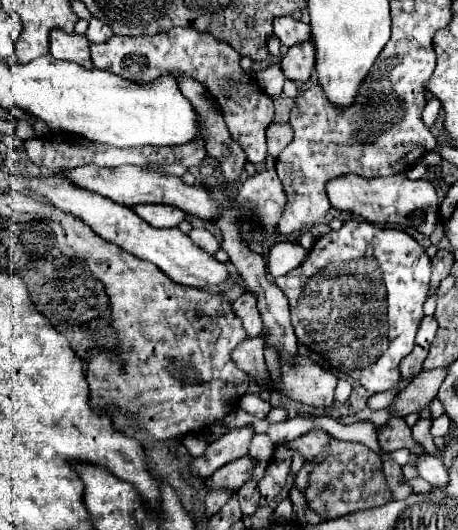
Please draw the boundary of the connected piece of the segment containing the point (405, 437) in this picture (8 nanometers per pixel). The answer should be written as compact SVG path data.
M391 417L385 425L377 427L377 439L379 439L379 447L381 451L395 451L401 447L407 447L411 451L411 455L423 453L421 445L417 445L411 437L411 429L405 425L405 421L401 417Z

